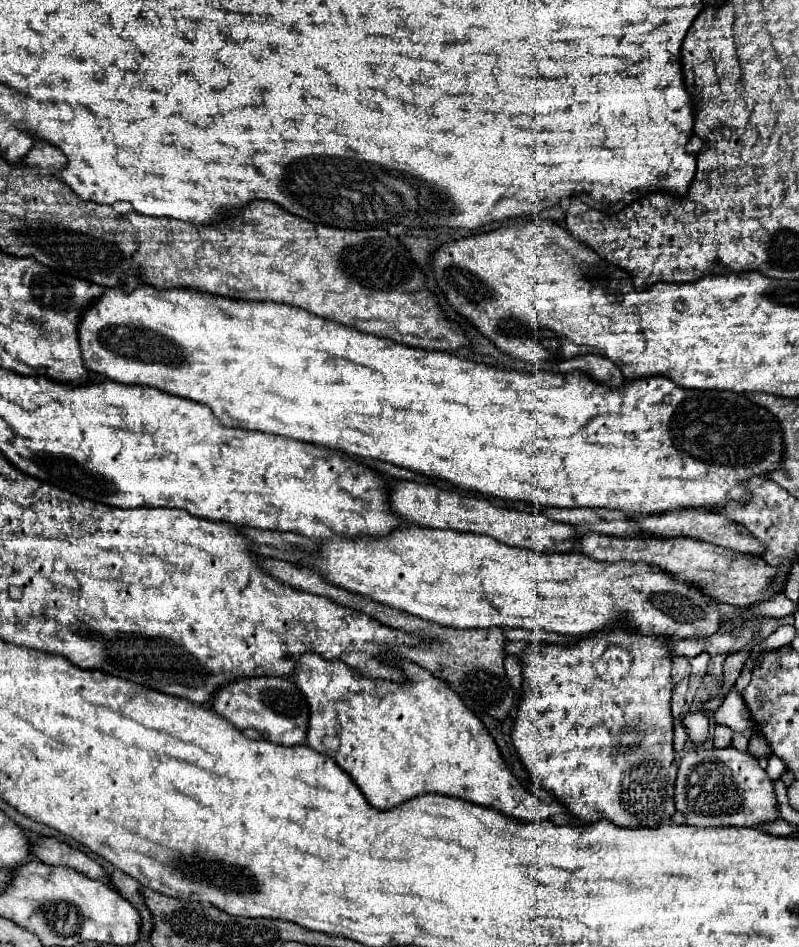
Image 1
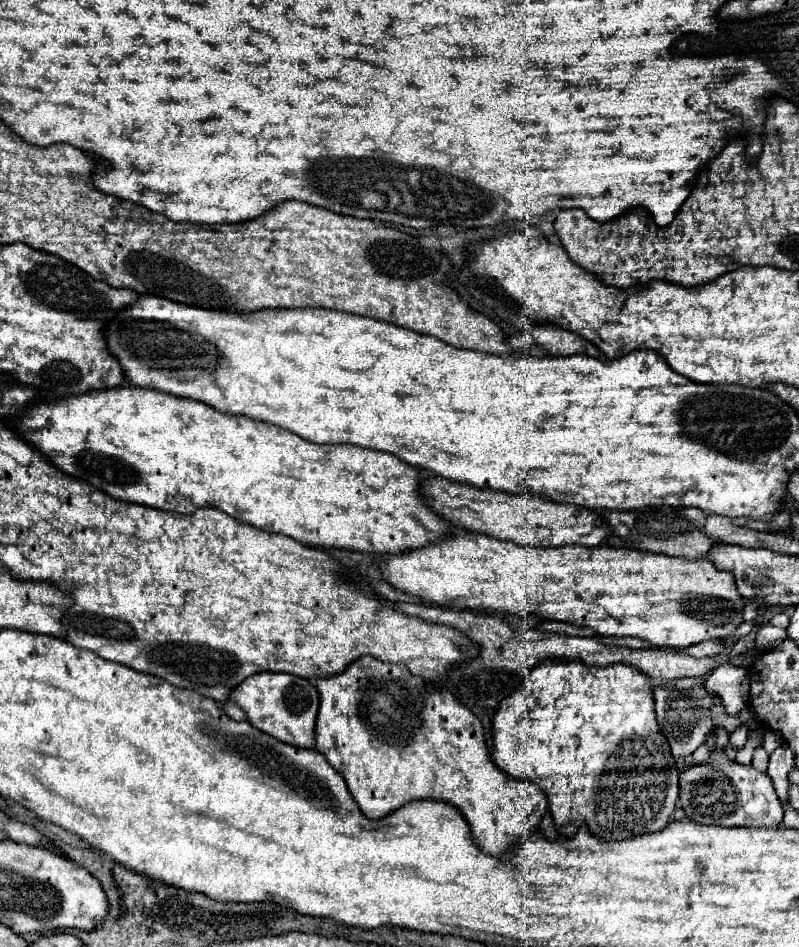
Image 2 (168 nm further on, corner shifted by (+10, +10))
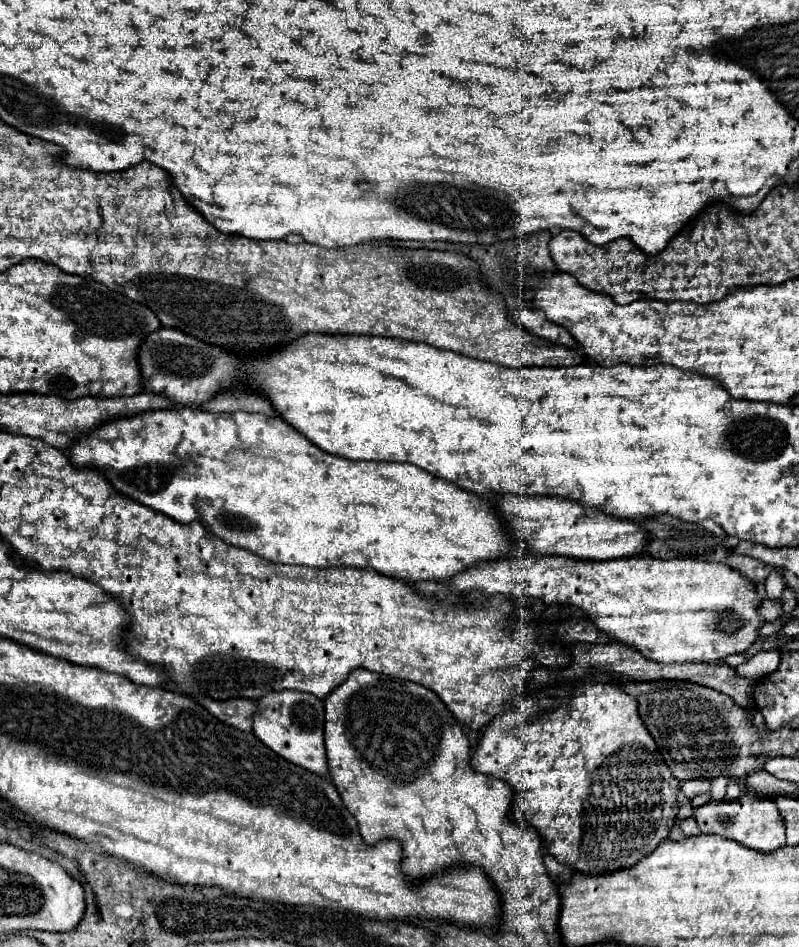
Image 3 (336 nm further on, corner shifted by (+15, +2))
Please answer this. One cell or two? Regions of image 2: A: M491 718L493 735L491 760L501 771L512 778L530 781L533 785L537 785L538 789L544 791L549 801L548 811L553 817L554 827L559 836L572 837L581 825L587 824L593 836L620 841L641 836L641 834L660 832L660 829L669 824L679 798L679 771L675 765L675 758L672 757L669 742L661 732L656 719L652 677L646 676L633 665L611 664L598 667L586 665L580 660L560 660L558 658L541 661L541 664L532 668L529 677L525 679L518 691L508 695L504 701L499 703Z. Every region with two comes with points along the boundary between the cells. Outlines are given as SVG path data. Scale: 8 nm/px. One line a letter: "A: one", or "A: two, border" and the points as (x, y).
A: one

